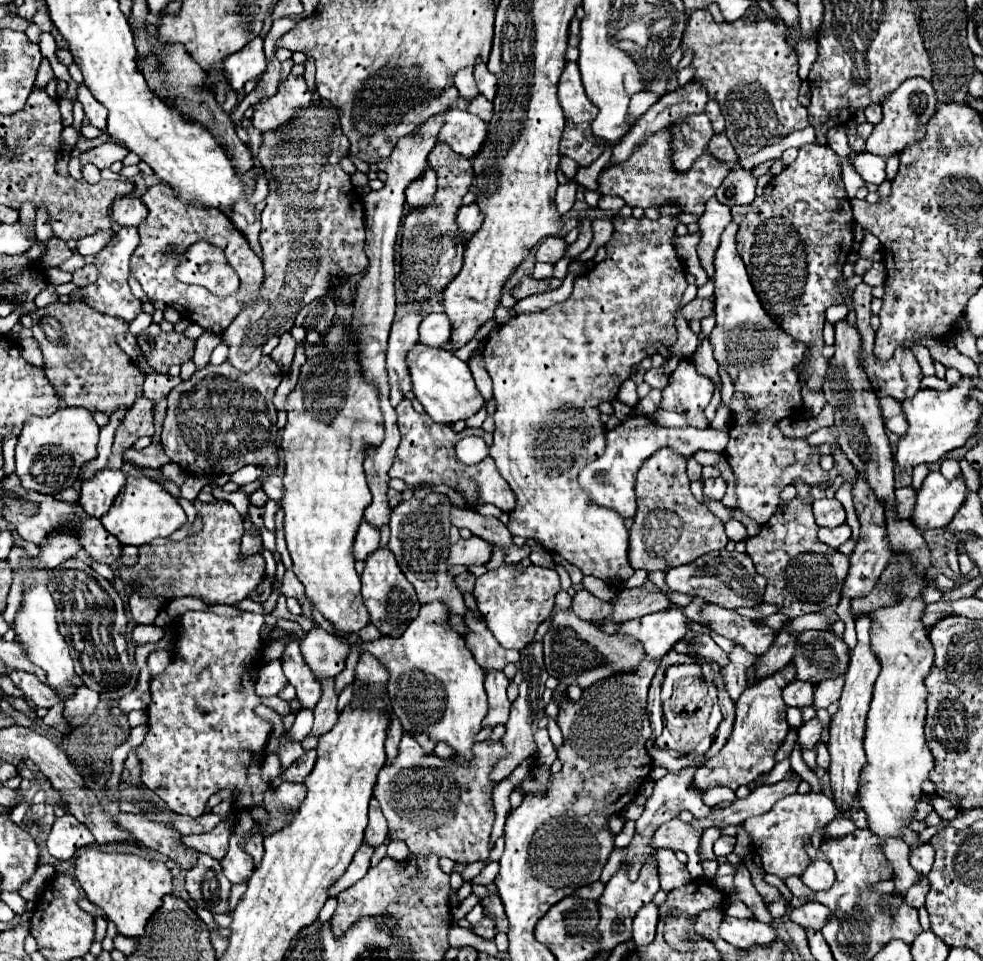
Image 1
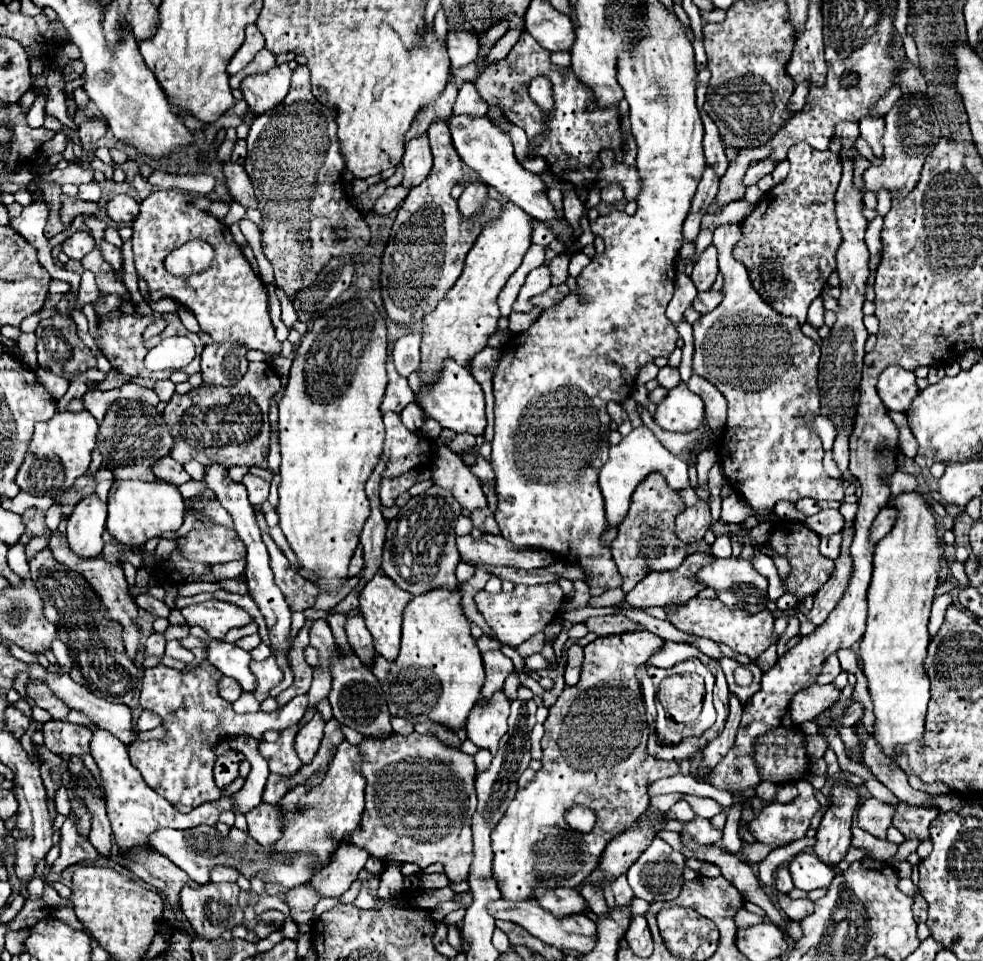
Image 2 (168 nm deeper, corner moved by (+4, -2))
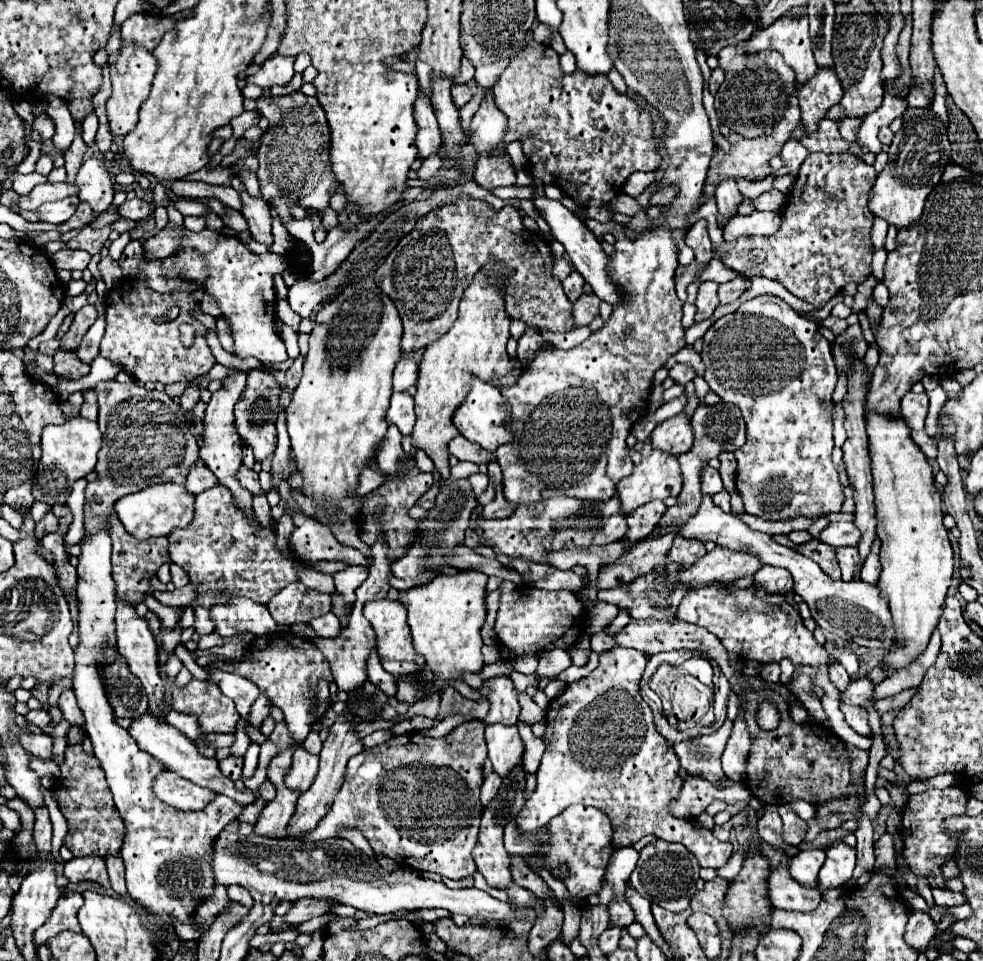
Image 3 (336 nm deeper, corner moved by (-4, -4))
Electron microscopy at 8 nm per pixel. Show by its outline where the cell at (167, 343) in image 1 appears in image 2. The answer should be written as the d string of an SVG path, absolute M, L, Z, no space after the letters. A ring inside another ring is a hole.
M175 312L167 316L167 322L169 322L169 324L167 324L167 330L163 330L159 336L151 338L151 342L143 342L142 333L145 328L147 328L151 322L155 322L157 318L159 318L159 314L143 316L143 318L125 316L125 320L111 320L109 324L99 324L99 340L101 340L101 346L103 346L105 354L107 354L107 358L113 362L113 366L117 366L123 374L129 374L129 376L141 376L141 378L163 378L163 380L165 380L165 378L169 378L171 370L151 372L151 370L147 370L147 368L145 368L143 358L145 358L145 354L147 354L153 346L157 346L161 340L165 340L165 338L169 338L169 336L187 336L189 340L193 340L193 344L195 344L195 348L197 348L197 356L195 356L195 360L193 360L189 366L185 366L185 368L183 368L183 372L185 372L185 374L195 374L195 372L199 372L199 360L201 360L203 342L199 340L199 336L197 336L197 334L189 332L189 330L181 324L181 320L179 320L179 316L177 316Z

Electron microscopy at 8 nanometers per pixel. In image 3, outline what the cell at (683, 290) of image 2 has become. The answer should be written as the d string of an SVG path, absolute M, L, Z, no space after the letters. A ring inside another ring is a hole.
M705 320L705 322L699 322L699 324L693 324L687 332L685 332L685 340L687 340L687 344L693 344L695 340L699 340L699 338L703 338L703 334L711 328L711 324L713 324L713 320Z

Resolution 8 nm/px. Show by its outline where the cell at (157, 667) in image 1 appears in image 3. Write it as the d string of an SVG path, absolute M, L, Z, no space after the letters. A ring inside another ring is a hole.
M205 668L205 670L209 672L211 680L217 682L221 692L235 702L237 712L241 714L241 718L249 720L251 706L253 706L253 702L259 696L257 686L253 682L241 678L239 674L231 674L231 672L223 672L223 670L209 670L209 668Z

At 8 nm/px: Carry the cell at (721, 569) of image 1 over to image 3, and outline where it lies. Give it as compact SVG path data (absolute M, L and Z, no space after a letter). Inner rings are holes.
M763 566L757 572L753 586L763 586L771 594L787 594L793 590L793 578L785 568Z

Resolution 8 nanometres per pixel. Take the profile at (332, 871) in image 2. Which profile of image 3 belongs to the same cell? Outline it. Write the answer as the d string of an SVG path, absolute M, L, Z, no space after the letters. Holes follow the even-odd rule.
M313 898L297 900L297 902L293 902L291 910L283 916L283 922L287 926L299 926L299 924L303 924L315 916L327 914L329 906L331 906L331 902L325 902L325 900L313 900Z

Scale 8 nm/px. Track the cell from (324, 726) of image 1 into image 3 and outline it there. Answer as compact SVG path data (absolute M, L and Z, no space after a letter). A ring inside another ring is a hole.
M299 746L293 752L293 762L291 762L291 770L285 776L285 786L289 790L303 794L313 784L317 770L319 770L319 756L313 756L303 746Z

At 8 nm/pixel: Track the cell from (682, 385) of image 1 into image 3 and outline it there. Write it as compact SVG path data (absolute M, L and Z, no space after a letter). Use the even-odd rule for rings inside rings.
M677 414L661 422L651 434L653 448L659 448L671 456L681 456L693 446L693 430L683 414Z

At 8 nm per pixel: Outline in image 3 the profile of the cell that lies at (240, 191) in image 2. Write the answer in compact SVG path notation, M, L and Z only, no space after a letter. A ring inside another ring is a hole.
M241 192L241 198L243 198L241 212L249 224L251 238L265 246L271 246L273 234L271 234L271 214L267 202L261 198L253 198L247 192Z

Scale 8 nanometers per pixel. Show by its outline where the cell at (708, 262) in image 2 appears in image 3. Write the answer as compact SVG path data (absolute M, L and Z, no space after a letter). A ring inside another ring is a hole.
M703 282L699 286L699 294L697 294L697 300L695 300L695 306L697 306L695 322L711 318L711 314L715 312L715 308L719 304L717 288L719 288L719 284L715 284L715 282Z

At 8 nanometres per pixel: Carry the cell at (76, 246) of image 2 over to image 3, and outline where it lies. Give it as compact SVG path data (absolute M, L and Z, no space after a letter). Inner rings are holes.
M59 250L53 254L53 266L57 270L85 270L91 256L83 250Z

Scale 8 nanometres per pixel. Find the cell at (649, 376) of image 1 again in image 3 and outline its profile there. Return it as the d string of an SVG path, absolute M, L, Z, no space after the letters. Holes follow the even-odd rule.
M675 364L675 366L671 368L669 376L671 376L677 384L685 386L687 382L691 382L691 380L695 378L695 370L693 370L691 366L687 366L687 364Z

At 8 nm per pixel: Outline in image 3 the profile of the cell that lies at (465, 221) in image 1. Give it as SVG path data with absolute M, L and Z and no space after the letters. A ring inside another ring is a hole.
M479 154L473 178L485 190L515 186L515 164L509 154Z

